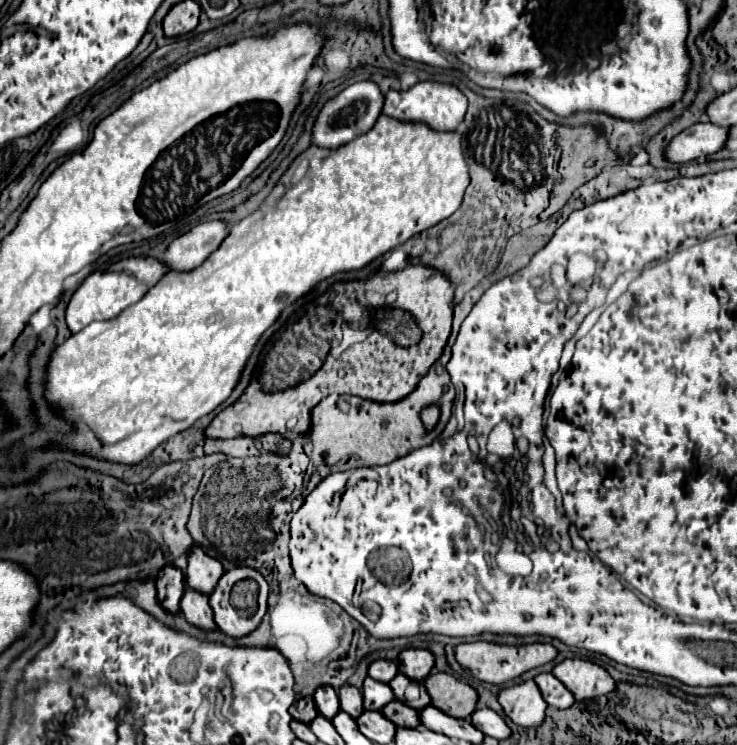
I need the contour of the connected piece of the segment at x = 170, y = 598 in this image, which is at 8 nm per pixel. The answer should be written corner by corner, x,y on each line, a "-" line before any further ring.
164,566
156,576
158,600
168,612
180,610
180,598
184,594
184,572
176,566

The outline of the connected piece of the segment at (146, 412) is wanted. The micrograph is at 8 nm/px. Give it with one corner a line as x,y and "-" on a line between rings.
382,114
370,132
354,138
352,142
348,142
336,150
310,146
306,152
302,152
290,164
286,174
280,178
276,188
270,192
268,200
252,216
244,218
238,224
232,224
224,242
218,246
218,250
214,250
206,258
206,262
202,266
198,266
196,270
184,272
184,274
162,276
160,282
154,288
150,288
138,304
124,310
118,318
108,320
108,322
92,322
90,326
86,326
78,334
72,334
64,344
56,346
50,352
50,358
46,364
46,378
44,378
44,398
48,400
52,410
56,410
66,422
72,422
74,436
64,436
62,440
50,444
48,448
62,450
62,452
86,454
86,456
92,456
96,460
106,460
106,462
116,462
116,464
126,464
126,466
140,464
164,440
180,434
182,430
188,430
198,418
210,414
216,406
220,406
230,396
230,392
234,390
234,386
240,378
240,372
244,370
248,356
254,350
254,344
276,322
276,318
280,316
280,312
286,306
290,306
294,300
298,300
300,296
310,292
320,280
334,276
336,272
360,270
366,264
370,264
374,258
382,256
384,252
404,244
414,234
424,232
424,230
432,228
434,224
442,222
444,218
452,216
460,208
462,196
464,196
464,190
468,184
470,184
470,174
468,174
468,164
466,164
464,152
462,152
462,134
458,130
440,132
440,130
428,128
424,122
402,122
402,120
396,120
396,118

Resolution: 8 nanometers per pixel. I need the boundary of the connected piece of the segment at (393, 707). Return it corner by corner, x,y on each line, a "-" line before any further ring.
392,700
388,706
382,708
382,714
394,722
396,726
402,726
402,728
416,728
420,724
420,718
418,718
418,710
410,708
408,704
400,702
400,700

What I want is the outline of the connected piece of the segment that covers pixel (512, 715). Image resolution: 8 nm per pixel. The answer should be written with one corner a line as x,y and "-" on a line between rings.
534,680
512,684
498,694
504,714
518,726
538,726
544,720
546,702

